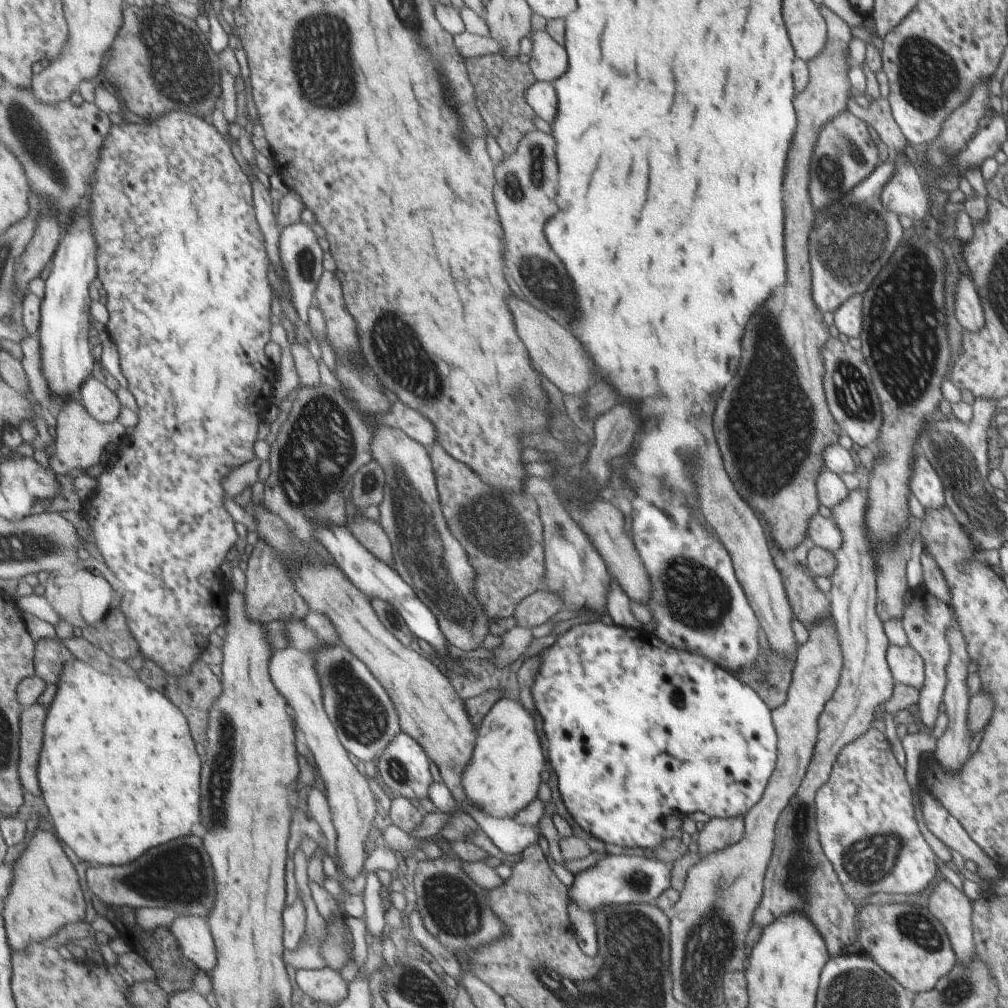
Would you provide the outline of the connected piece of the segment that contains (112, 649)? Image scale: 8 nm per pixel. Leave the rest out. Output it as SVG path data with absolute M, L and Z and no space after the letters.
M109 610L100 623L84 631L83 636L115 659L124 661L138 655L143 657L137 639L129 631L123 610Z

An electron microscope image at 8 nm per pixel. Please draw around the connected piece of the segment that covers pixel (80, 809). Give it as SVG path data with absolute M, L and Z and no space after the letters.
M75 658L63 666L63 674L57 684L53 704L47 707L47 742L43 746L43 758L39 760L39 782L43 800L48 807L58 838L70 847L83 861L94 866L121 866L137 860L155 846L163 846L171 840L189 836L193 826L201 822L201 758L195 748L194 732L185 712L161 691L150 688L145 682L134 678L119 678L99 672L98 663L85 663Z

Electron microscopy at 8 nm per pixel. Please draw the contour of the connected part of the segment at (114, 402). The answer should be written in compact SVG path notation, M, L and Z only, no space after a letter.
M89 378L78 396L93 418L104 423L110 423L119 418L122 405L120 398L97 378Z

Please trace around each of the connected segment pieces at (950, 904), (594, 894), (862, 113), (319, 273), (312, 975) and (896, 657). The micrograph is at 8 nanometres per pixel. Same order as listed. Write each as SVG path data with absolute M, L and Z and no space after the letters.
M940 876L926 904L926 909L945 928L957 962L971 962L975 953L971 929L972 904L965 894Z
M611 856L601 858L595 866L574 874L567 897L585 911L592 913L597 908L617 904L653 904L661 892L670 887L671 867L657 858L645 856Z
M852 97L847 98L845 111L855 114L855 118L859 118L861 122L867 122L867 126L873 128L879 140L887 147L891 154L903 152L908 144L901 132L901 128L894 122L887 98L878 97L877 99L870 100L867 109L859 107Z
M295 222L291 226L282 228L281 233L281 262L283 262L283 270L285 276L289 278L289 288L293 292L293 300L303 322L309 322L309 308L315 302L315 291L318 282L323 276L323 250L317 242L315 232L311 230L311 224L303 222Z
M298 970L296 982L311 999L333 1007L347 1000L348 983L341 978L340 970Z
M889 644L886 650L886 663L889 664L894 683L911 686L918 691L922 689L925 681L925 664L913 647Z

